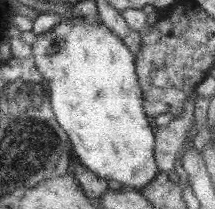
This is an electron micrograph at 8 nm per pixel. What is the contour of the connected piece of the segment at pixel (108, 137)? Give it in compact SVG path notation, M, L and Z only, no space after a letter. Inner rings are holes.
M66 19L37 36L33 56L50 83L54 113L60 126L69 134L73 152L80 162L98 176L116 180L141 193L141 188L148 186L160 172L155 157L156 126L145 110L135 54L104 23L86 24L86 21Z

